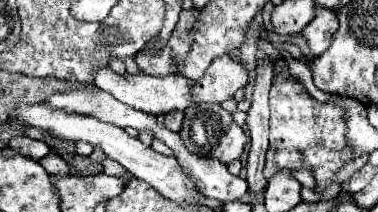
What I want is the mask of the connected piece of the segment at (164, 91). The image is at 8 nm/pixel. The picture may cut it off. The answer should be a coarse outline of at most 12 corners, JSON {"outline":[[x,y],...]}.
{"outline":[[100,68],[94,84],[140,112],[192,106],[192,80],[120,76]]}

